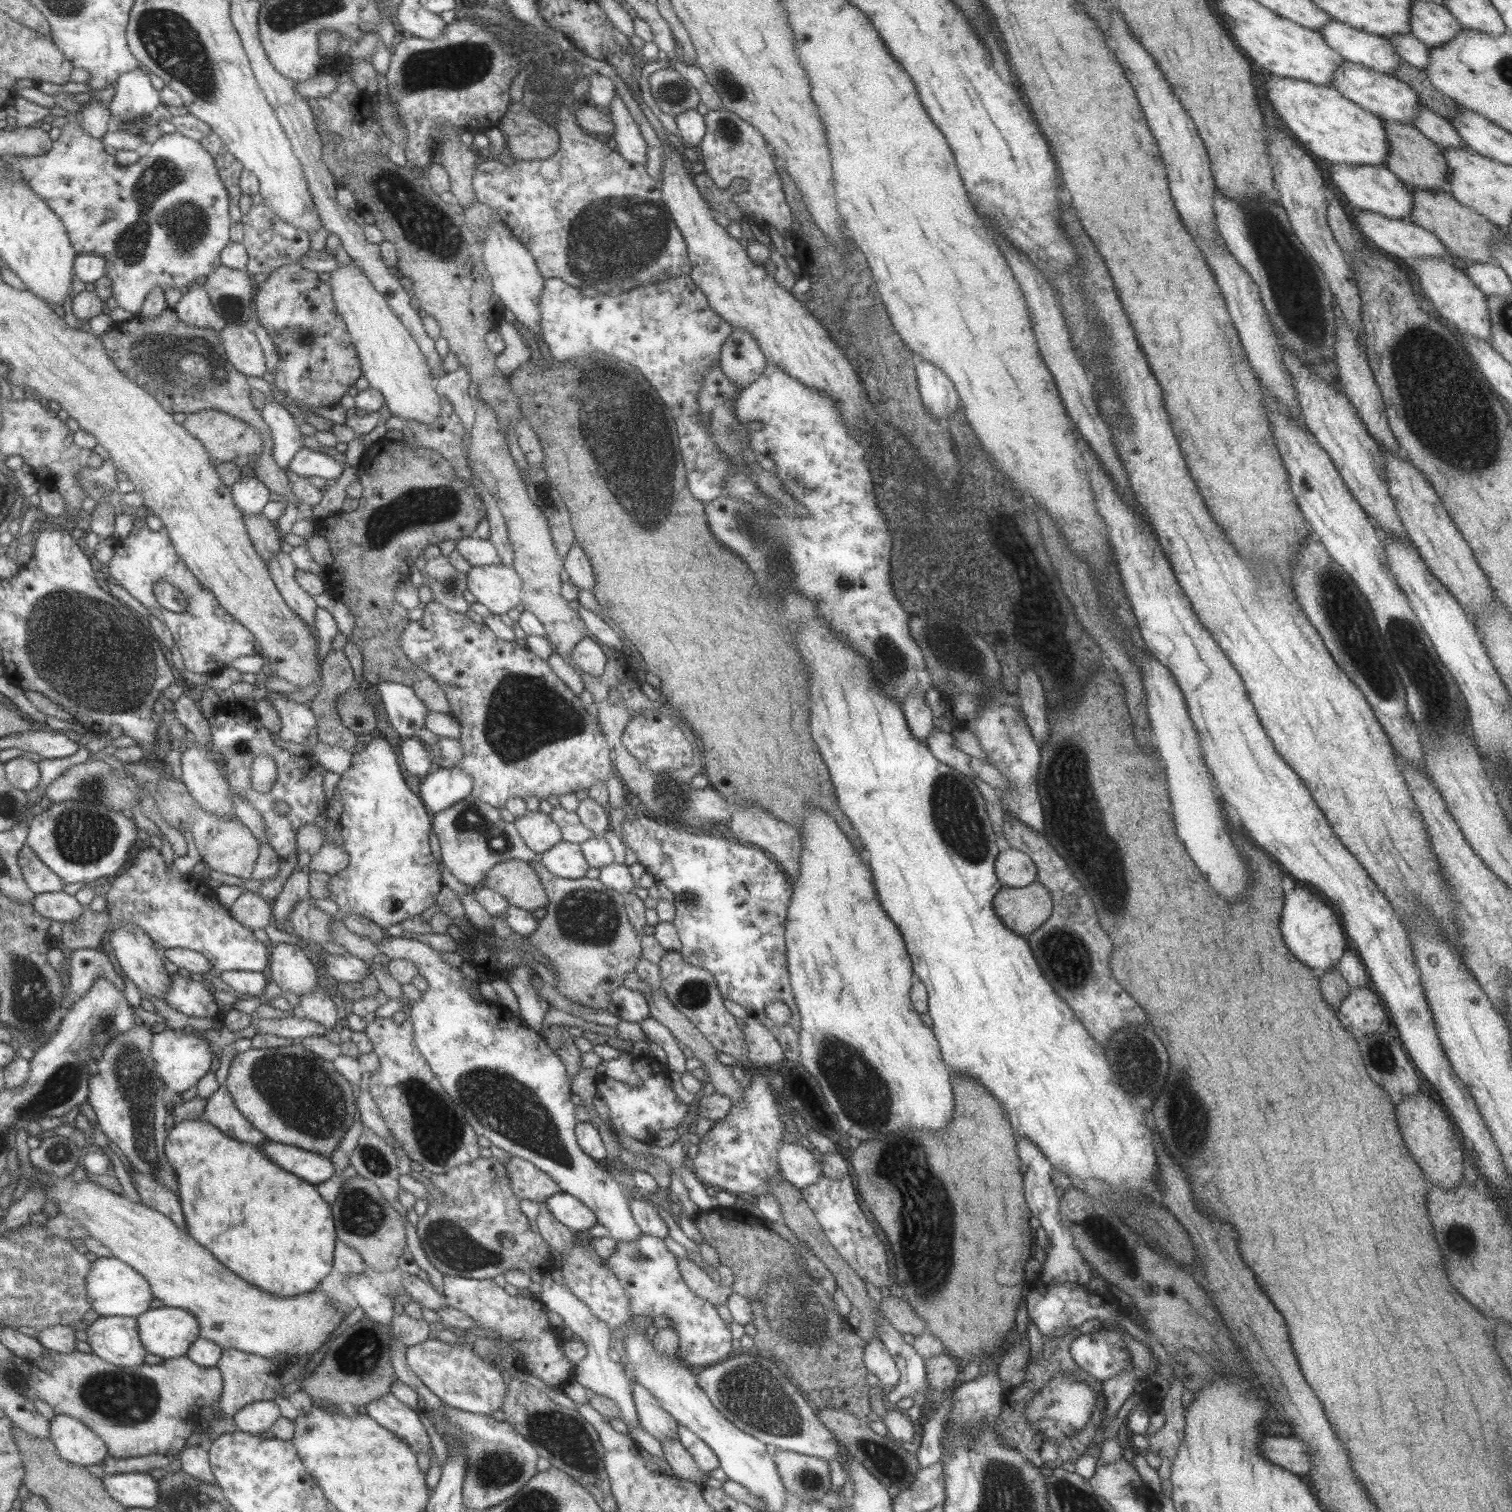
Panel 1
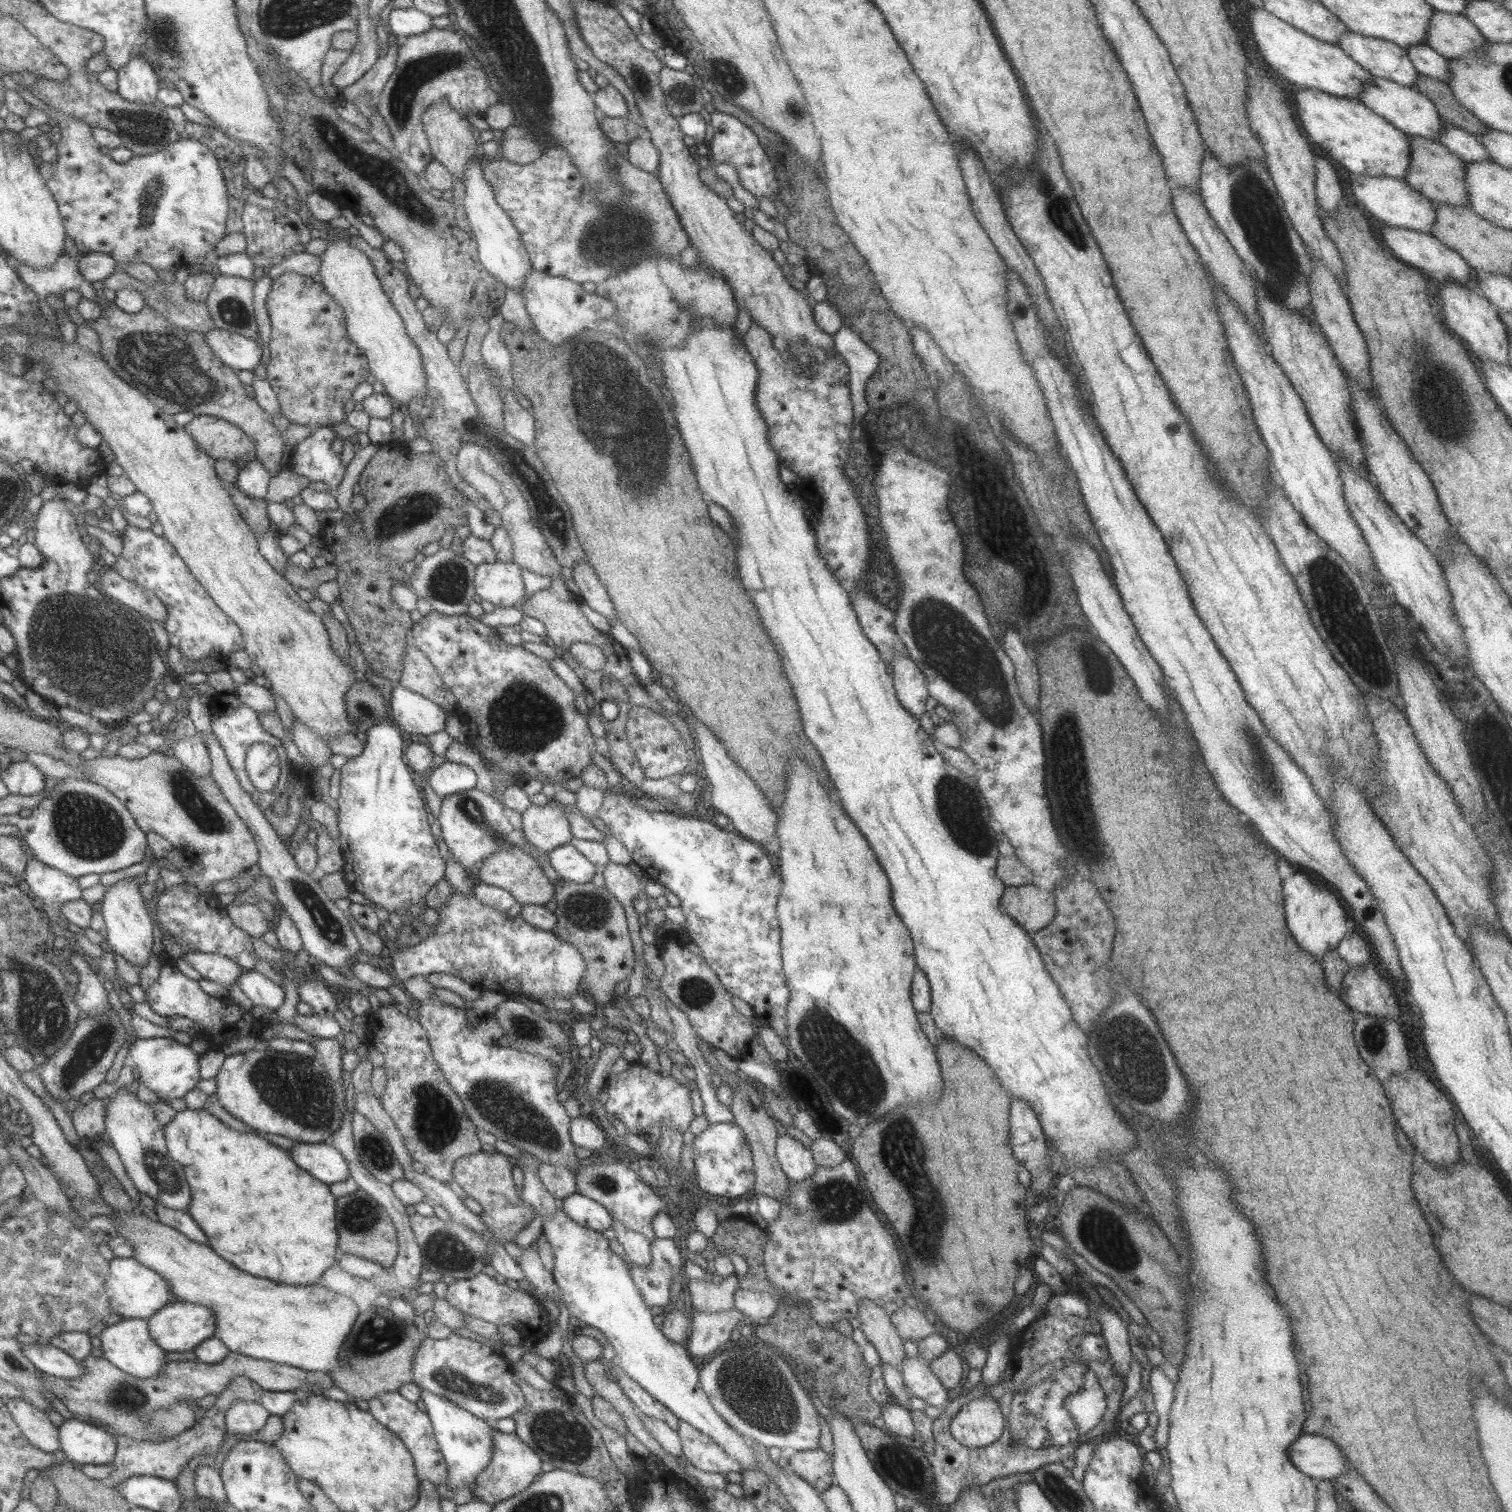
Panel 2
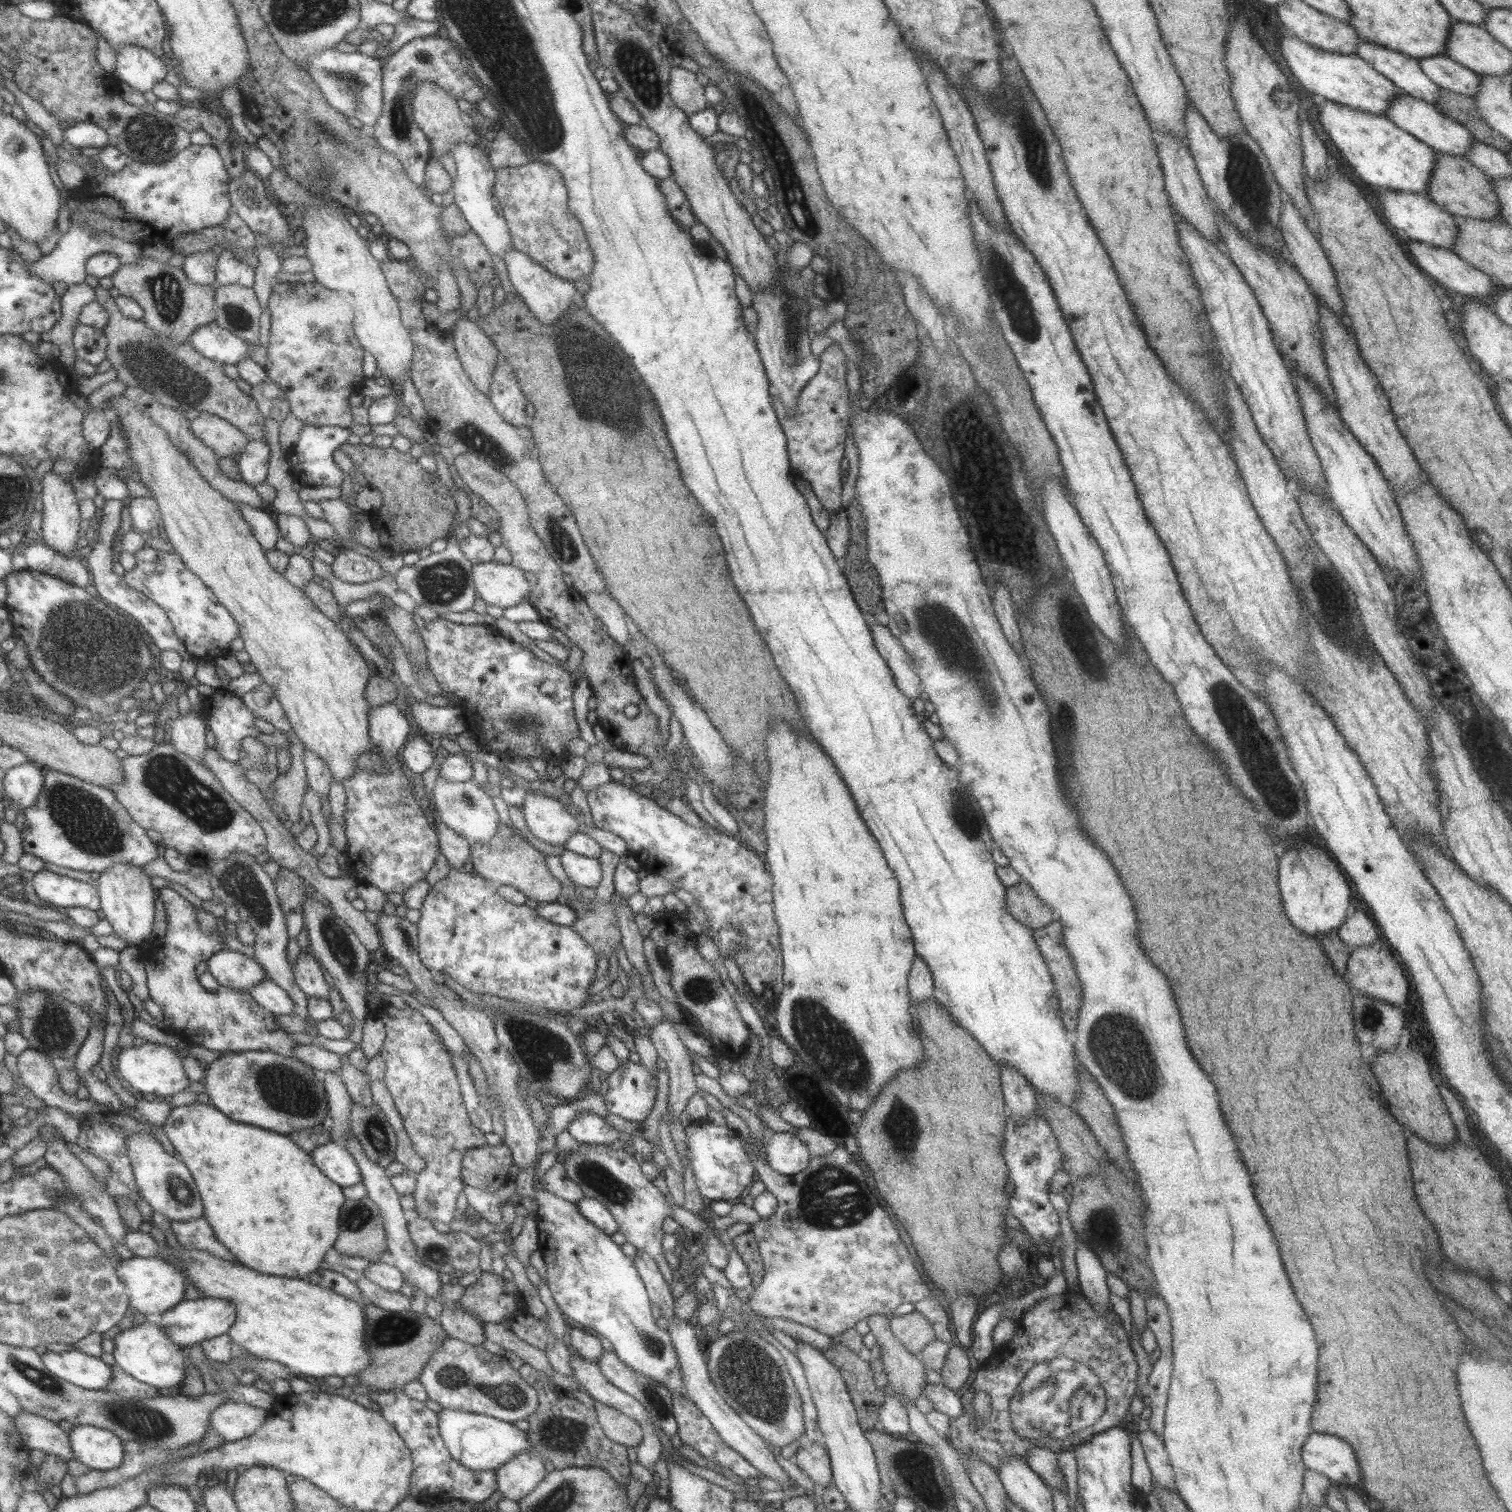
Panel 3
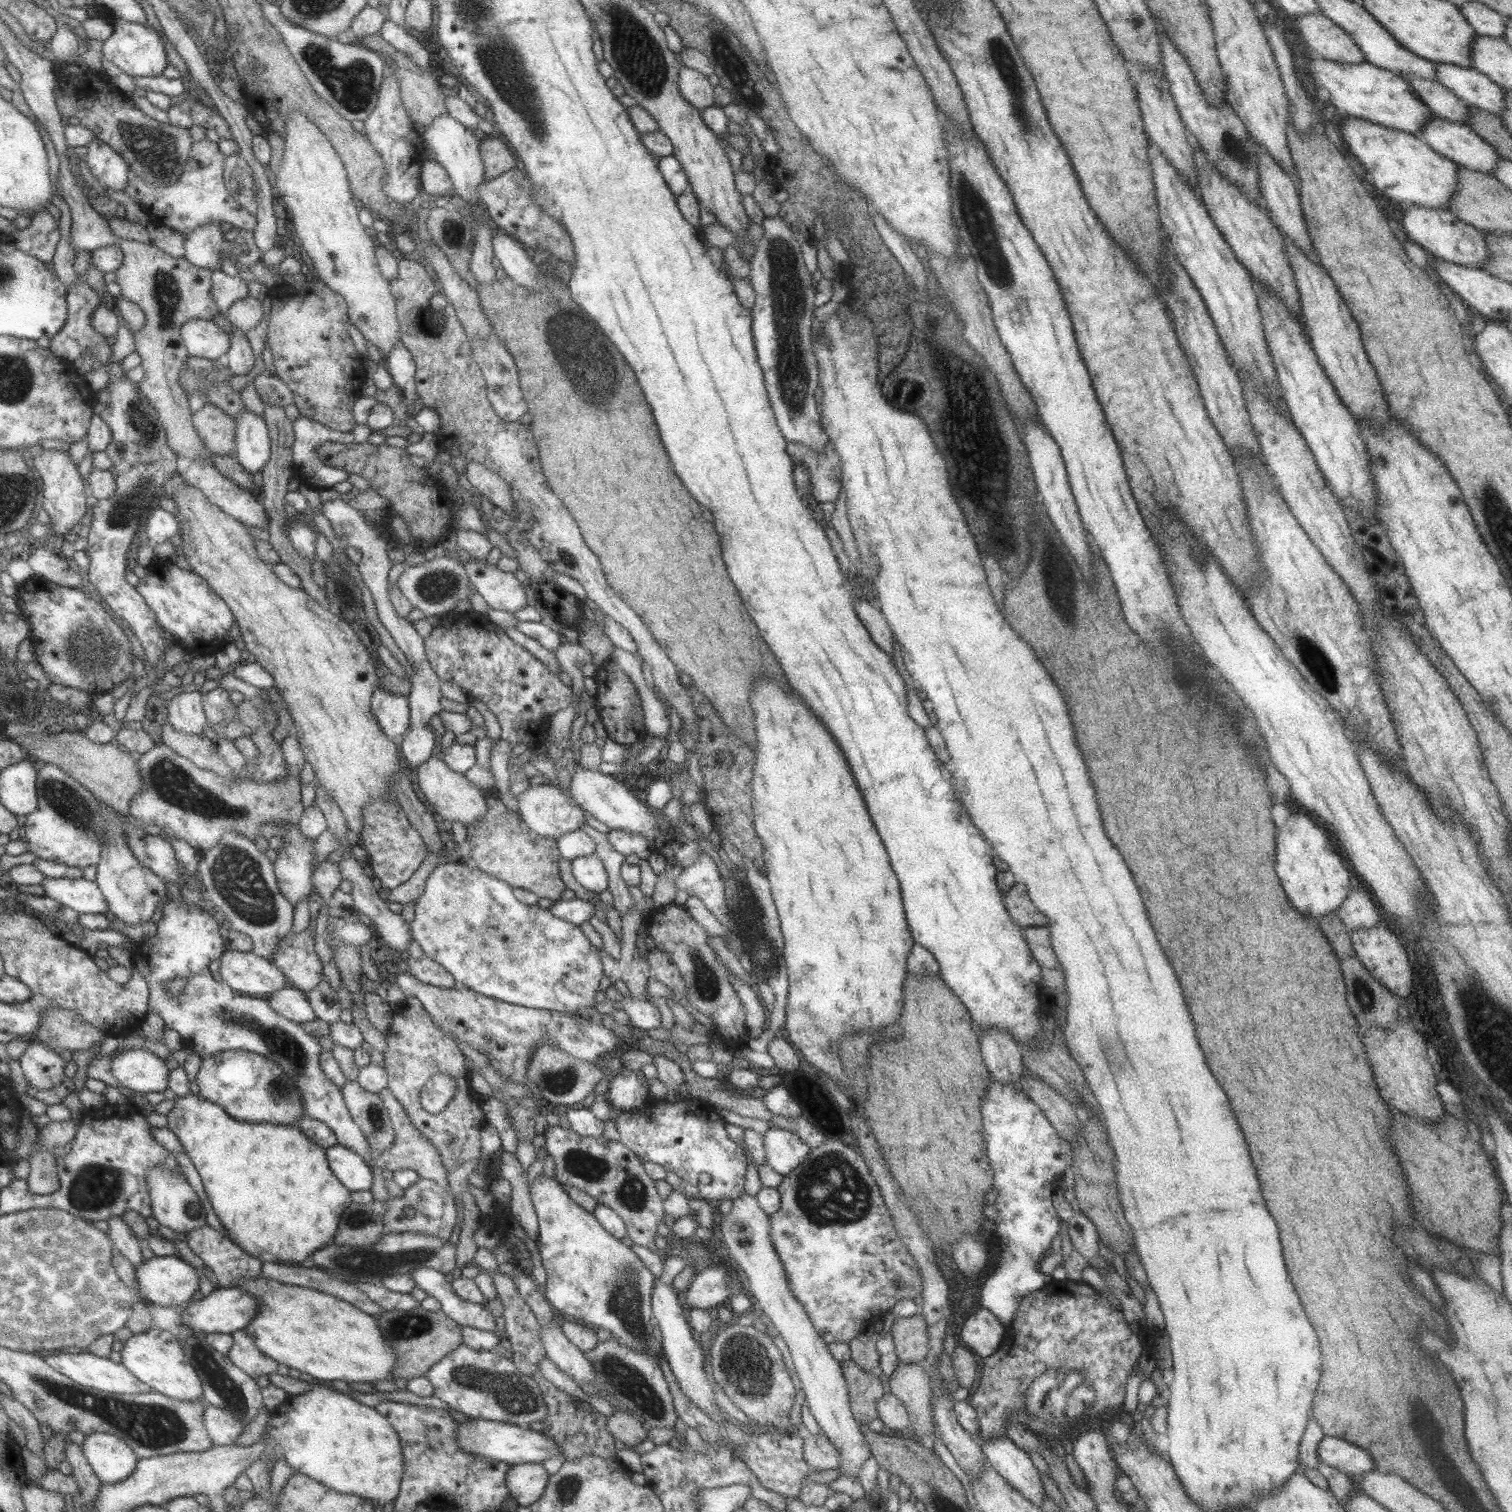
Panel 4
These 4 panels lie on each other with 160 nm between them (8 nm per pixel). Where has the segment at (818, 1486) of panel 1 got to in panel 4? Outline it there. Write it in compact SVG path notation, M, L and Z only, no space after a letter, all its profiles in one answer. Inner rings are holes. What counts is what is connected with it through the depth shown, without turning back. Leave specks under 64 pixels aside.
M823 1434L811 1435L803 1440L803 1460L811 1471L835 1470L839 1466L839 1455L829 1439Z

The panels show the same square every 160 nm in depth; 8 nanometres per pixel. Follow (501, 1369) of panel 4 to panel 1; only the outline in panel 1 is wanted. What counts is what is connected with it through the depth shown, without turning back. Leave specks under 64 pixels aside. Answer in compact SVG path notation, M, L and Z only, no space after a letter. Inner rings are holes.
M459 1336L454 1343L444 1343L427 1338L406 1347L406 1363L442 1404L476 1415L491 1415L503 1405L507 1388L503 1385L500 1370L490 1360L479 1358L472 1351L469 1339Z

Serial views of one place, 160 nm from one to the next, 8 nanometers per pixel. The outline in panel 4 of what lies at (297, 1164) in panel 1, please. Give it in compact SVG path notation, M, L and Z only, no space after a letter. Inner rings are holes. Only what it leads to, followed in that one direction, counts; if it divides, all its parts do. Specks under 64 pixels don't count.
M339 1144L324 1149L327 1165L337 1181L350 1192L369 1191L373 1182L371 1167L352 1150Z

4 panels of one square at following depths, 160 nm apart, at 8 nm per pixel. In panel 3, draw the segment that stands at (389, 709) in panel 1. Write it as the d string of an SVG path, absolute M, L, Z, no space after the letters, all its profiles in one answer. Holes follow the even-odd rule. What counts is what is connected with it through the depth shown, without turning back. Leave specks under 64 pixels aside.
M409 698L406 700L407 716L421 729L422 734L437 734L440 736L459 735L467 731L467 724L459 706L431 706L424 701Z

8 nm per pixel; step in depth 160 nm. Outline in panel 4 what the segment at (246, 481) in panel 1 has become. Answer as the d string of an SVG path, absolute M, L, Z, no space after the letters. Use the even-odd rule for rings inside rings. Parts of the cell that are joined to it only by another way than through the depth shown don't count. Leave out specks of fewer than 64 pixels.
M242 410L235 418L233 456L252 475L259 472L270 457L270 438L263 417Z

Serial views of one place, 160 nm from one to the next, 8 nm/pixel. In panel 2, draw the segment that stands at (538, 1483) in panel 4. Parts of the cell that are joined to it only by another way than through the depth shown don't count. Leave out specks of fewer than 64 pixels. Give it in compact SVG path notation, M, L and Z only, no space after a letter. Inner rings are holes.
M493 1431L491 1435L491 1459L487 1466L474 1478L472 1486L472 1500L481 1501L485 1504L493 1504L521 1492L527 1488L537 1475L541 1473L539 1456L531 1451L516 1435Z

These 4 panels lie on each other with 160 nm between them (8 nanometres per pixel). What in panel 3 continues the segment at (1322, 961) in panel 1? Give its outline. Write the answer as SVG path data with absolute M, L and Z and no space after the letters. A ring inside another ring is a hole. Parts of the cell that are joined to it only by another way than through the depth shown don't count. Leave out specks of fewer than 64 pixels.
M1307 842L1286 845L1287 850L1278 861L1279 892L1285 914L1293 928L1319 939L1323 933L1338 929L1348 917L1351 909L1351 882L1343 878L1345 875L1323 847Z

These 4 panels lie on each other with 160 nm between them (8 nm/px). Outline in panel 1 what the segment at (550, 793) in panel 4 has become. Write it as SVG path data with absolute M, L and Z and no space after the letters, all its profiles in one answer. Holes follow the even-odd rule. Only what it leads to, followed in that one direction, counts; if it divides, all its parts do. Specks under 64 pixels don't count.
M539 810L528 811L512 824L527 848L537 854L562 840L561 831L551 821L550 815L542 814Z

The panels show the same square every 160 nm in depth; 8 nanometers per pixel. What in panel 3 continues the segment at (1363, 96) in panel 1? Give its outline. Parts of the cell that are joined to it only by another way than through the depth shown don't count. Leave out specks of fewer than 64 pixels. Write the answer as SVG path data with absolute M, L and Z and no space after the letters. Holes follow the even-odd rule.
M1399 93L1386 108L1386 117L1397 128L1404 130L1414 136L1417 140L1424 142L1435 151L1448 155L1463 155L1473 140L1472 134L1451 117L1445 116L1433 103L1415 98L1407 93Z

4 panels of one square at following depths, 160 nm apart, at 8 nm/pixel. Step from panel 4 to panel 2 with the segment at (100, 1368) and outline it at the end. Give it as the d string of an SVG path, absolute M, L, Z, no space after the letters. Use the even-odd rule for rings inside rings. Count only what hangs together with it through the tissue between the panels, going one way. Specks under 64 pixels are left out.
M21 1340L23 1352L42 1372L61 1378L77 1378L85 1372L82 1361L73 1358L64 1350L47 1344L38 1344L34 1340Z

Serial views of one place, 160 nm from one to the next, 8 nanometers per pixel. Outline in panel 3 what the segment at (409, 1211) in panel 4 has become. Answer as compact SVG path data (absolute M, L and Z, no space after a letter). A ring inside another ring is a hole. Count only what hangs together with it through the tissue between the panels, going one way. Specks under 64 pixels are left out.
M386 1004L381 1006L377 1013L385 1029L379 1054L386 1066L382 1081L392 1096L394 1107L401 1117L403 1128L414 1151L425 1161L425 1168L415 1175L416 1186L412 1194L415 1199L414 1208L419 1218L425 1218L431 1224L440 1222L449 1225L451 1220L454 1220L457 1196L464 1186L460 1178L461 1160L467 1150L483 1146L486 1138L469 1121L459 1093L455 1071L451 1067L451 1059L443 1050L443 1044L438 1042L437 1035L431 1031L427 1019L421 1015L421 1012L408 1006L397 1009Z

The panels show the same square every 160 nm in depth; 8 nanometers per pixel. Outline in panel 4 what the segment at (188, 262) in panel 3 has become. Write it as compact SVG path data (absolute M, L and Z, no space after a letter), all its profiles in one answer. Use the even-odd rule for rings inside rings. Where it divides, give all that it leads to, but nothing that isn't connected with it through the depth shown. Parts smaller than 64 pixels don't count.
M221 222L201 225L184 236L184 257L189 264L213 270L226 246L223 239L225 225Z

